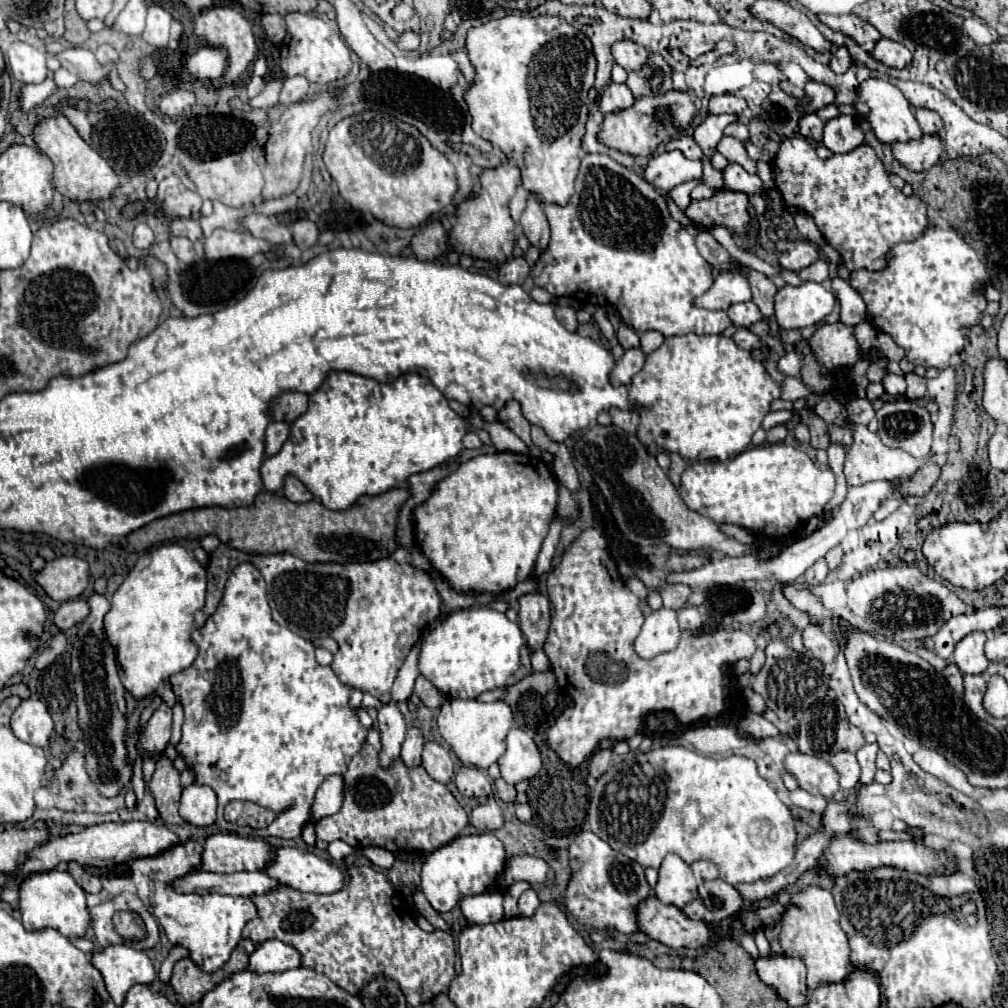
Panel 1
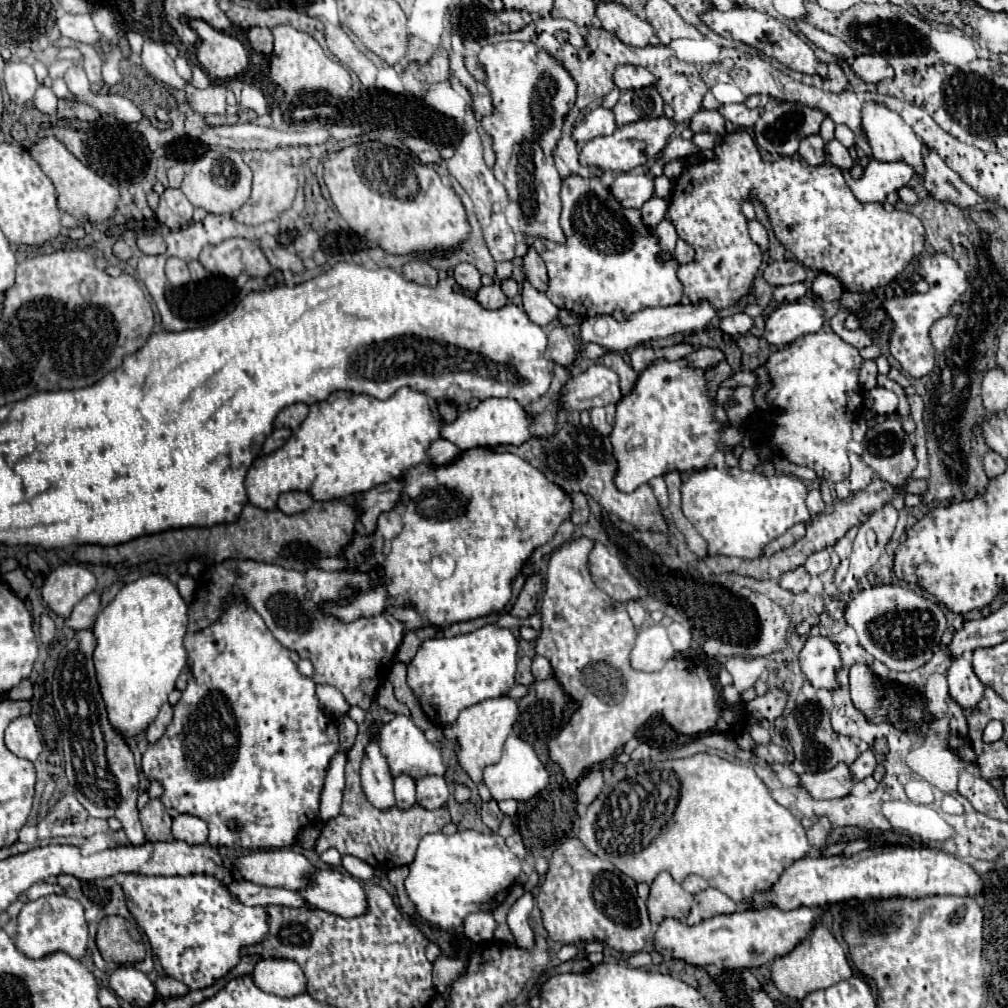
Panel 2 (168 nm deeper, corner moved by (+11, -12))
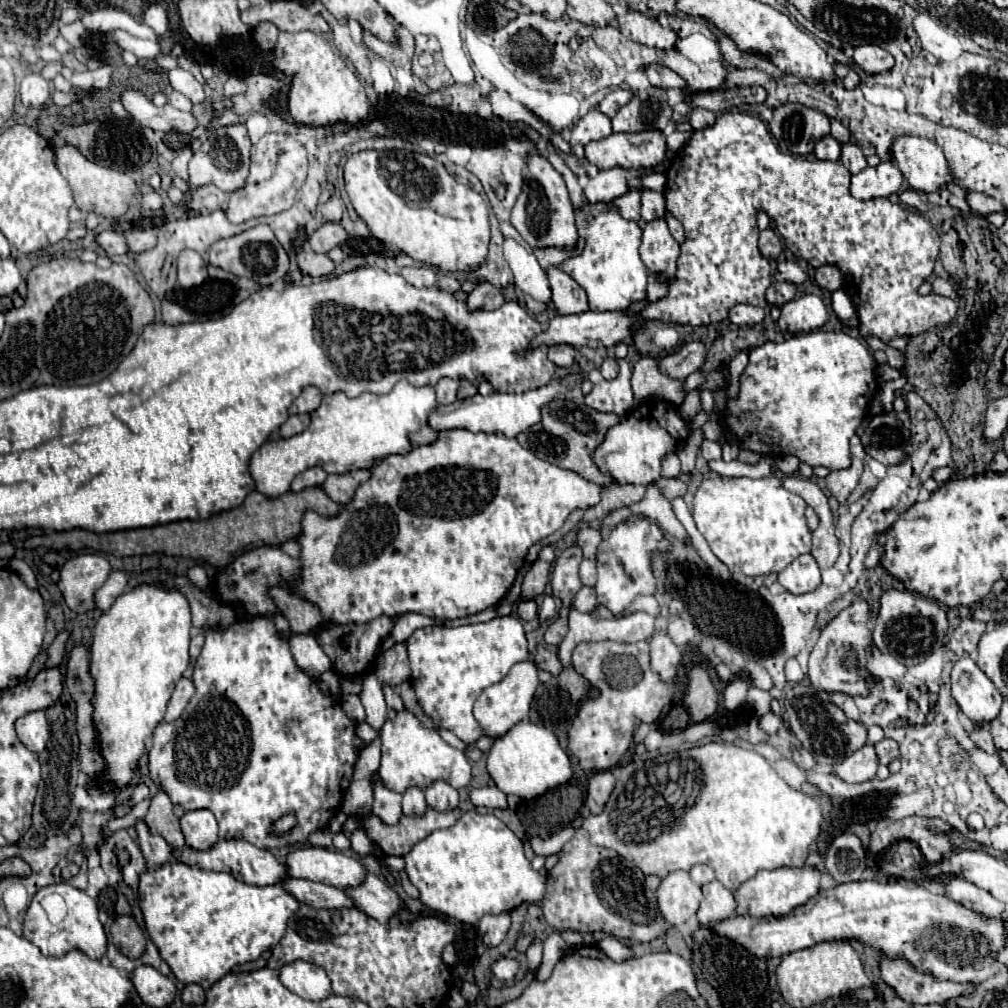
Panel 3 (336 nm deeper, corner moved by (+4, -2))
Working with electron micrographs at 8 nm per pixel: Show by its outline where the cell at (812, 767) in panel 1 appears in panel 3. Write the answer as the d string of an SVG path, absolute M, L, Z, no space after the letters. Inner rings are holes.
M865 745L849 759L835 765L835 775L847 783L861 783L861 781L873 779L877 773L877 767L879 767L879 757L875 747Z

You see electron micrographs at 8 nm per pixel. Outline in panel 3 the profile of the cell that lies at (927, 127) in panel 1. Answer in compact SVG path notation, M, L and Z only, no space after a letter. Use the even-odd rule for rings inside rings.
M969 191L967 193L967 203L969 203L971 211L981 213L981 215L987 215L987 213L993 213L993 211L999 211L1001 213L1001 203L999 201L993 201L993 197L985 197L983 193Z

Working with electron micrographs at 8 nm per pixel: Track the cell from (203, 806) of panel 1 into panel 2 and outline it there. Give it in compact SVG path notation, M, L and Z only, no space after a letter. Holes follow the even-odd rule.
M182 813L174 817L172 833L174 833L174 839L178 841L186 841L190 845L202 845L208 839L208 825L200 817Z

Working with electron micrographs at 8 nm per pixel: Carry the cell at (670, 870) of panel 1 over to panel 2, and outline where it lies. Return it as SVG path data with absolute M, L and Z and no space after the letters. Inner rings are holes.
M660 873L650 885L646 905L652 923L660 923L666 917L686 919L692 905L692 895L686 893L682 885L672 879L670 873Z

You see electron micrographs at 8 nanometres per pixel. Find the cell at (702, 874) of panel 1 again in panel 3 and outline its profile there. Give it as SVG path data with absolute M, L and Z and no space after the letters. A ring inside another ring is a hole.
M695 865L695 867L689 871L689 875L693 877L693 881L695 881L697 885L705 885L705 883L711 883L711 881L715 879L713 869L707 867L707 865Z

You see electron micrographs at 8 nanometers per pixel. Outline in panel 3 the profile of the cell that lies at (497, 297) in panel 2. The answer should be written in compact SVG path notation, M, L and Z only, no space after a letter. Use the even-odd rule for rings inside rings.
M479 283L469 295L467 295L467 307L469 311L493 311L503 305L503 293L495 285L489 283Z

